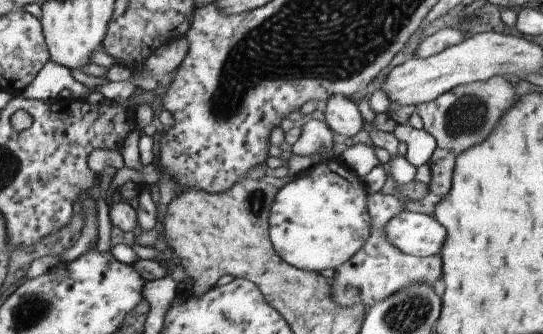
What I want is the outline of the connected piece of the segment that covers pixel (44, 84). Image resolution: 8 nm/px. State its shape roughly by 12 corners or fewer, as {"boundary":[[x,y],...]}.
{"boundary":[[48,58],[19,96],[51,101],[63,88],[83,100],[84,88],[65,67]]}

